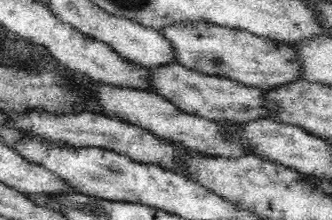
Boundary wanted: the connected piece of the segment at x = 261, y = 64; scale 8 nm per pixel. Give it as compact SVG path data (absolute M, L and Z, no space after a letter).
M185 22L164 27L159 32L173 49L174 64L181 64L203 75L230 79L261 90L300 80L298 58L288 45L276 46L248 31L207 22Z

